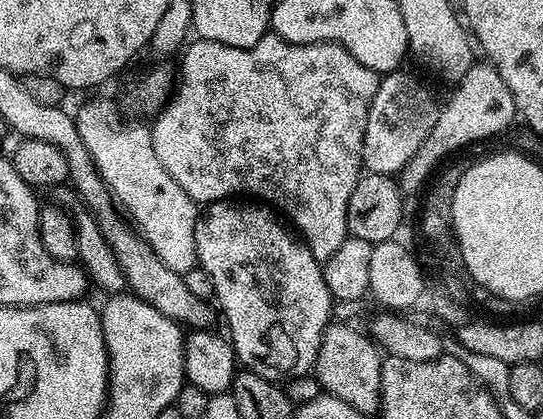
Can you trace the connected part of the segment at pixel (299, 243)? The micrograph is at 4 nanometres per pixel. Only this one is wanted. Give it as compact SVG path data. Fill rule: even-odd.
M222 200L208 203L198 217L195 248L200 269L205 270L207 276L211 276L211 284L215 284L215 302L225 313L225 322L229 325L227 334L238 363L278 384L306 377L317 365L319 344L325 329L331 325L329 317L335 300L327 288L322 263L304 241L282 221L276 209L253 200Z

